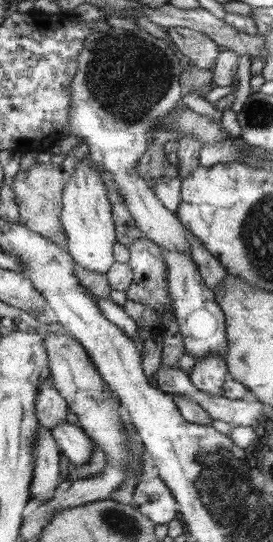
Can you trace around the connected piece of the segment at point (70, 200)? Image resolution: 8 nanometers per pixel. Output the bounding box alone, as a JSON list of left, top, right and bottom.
[61,155,117,275]

